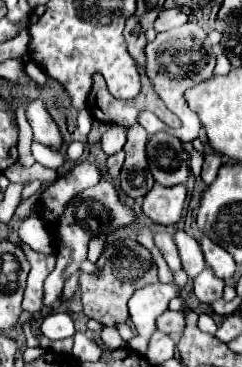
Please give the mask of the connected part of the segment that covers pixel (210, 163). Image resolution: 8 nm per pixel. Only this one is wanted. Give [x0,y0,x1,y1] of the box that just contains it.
[201,154,223,184]

